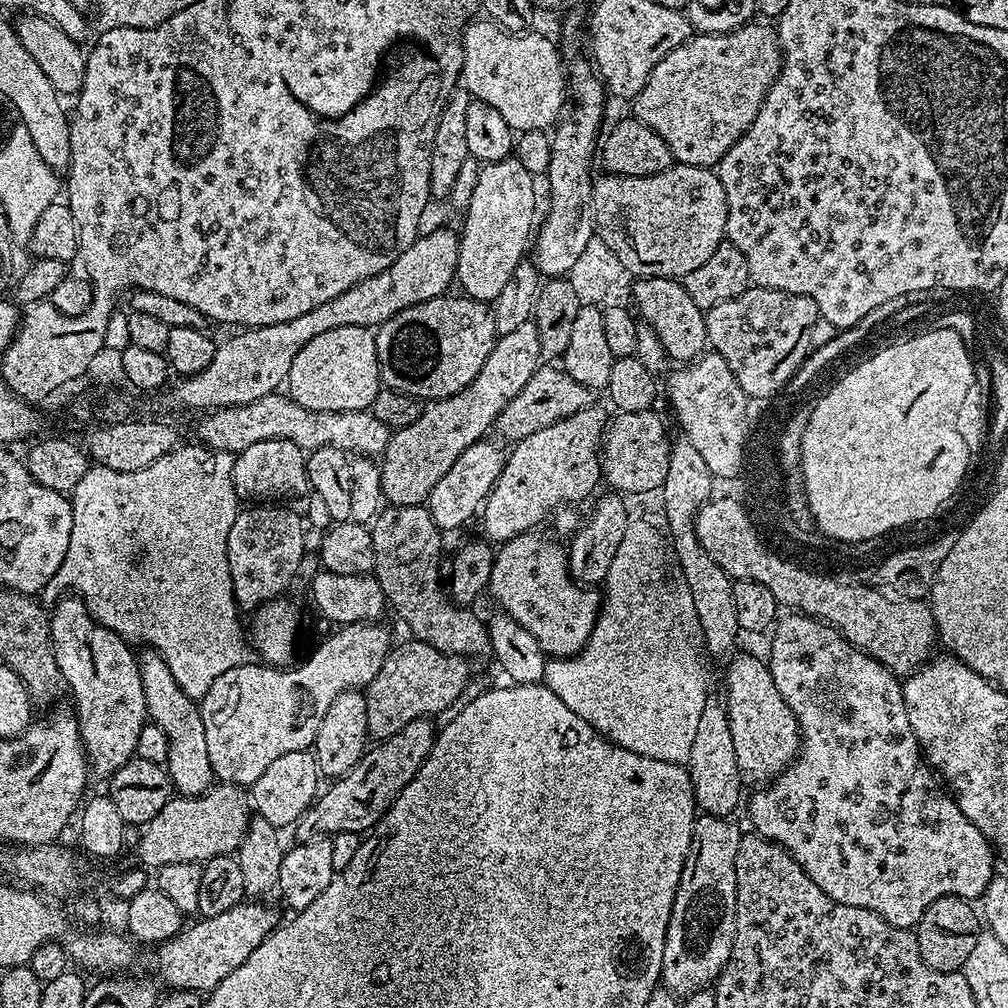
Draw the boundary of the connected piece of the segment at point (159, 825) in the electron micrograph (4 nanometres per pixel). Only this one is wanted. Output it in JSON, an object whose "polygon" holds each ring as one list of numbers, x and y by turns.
{"polygon":[[216,782,202,796,173,795,157,816,140,828,139,863,159,870,171,864,200,864,215,856,235,853,249,819,250,800,243,787]]}

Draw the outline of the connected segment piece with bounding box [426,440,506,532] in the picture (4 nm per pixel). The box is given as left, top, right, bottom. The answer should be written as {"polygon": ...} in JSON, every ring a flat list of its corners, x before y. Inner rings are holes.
{"polygon":[[483,440,467,447,431,490,426,506,441,531,456,530,471,517,473,519,496,484,504,468,506,454,490,441]]}

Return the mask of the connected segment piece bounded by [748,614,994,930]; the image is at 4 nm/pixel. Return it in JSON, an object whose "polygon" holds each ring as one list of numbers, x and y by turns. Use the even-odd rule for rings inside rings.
{"polygon":[[788,614,788,617,783,620,784,617,775,625,776,637,772,640,772,657,767,657,766,663,774,678,774,686,778,686,778,694,786,698,790,710,796,715,796,721,800,727,800,750,785,772,780,773,767,786,761,787,764,788,761,792,753,794,752,801,748,804,748,816,752,819,753,826,756,827,753,828,755,835,781,844,799,862,802,870,806,870,806,874,814,878,818,890,834,898,836,904,858,906,862,910,870,910,899,928,915,929,920,923,922,914,926,914,930,905,943,896,957,896,970,901,983,896,989,882,994,877,994,871,992,871,994,849,982,834,982,830,978,830,978,826,974,826,974,822,970,822,970,818,962,814,955,799,945,791,937,773,924,759,920,744,914,738,914,730,910,730,910,718,906,718,906,702,901,681,889,668,882,666,882,662,878,662,873,656,867,656,862,649,854,647,840,633,839,628,825,624,817,617,803,614]]}

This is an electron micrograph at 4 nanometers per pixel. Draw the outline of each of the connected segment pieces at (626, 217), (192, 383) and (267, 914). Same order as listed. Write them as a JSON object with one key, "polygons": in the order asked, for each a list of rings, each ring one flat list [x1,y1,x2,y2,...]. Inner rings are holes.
{"polygons":[[[676,164,664,172,659,172,653,176,614,176,611,174,600,174,595,177,592,185,590,220,595,224,595,235,602,242,606,242,606,246,610,246,610,250,614,250,614,254,618,254,618,262,622,262,624,269,633,277,683,278,690,274,692,270,697,270,698,266,702,266,718,250,720,244,726,240,726,233,728,231,726,190,722,186,719,175,712,168,699,168,698,166,690,166,689,164]],[[445,226,417,235,414,243,402,250,402,254,398,254,398,258,394,258,386,270,350,286,350,290,330,298,330,302,322,302,322,306,314,306,314,310,298,314,298,318,290,318,290,322,244,328,229,340,221,339,206,370,177,379,176,389,172,392,173,402,184,408,199,410,229,408,254,402,254,398,262,398,277,391,287,381,292,360,298,350,310,342,310,338,326,334,326,330,338,330,338,326,357,324,375,329,407,307,445,295,456,280,460,257,459,235,455,231,451,232,450,228]],[[252,898,214,914,197,919,197,924,185,927,179,934,155,949,156,968,169,989,185,988,191,992,207,994,233,970,238,970,250,954,281,923,279,916,270,905]]]}

